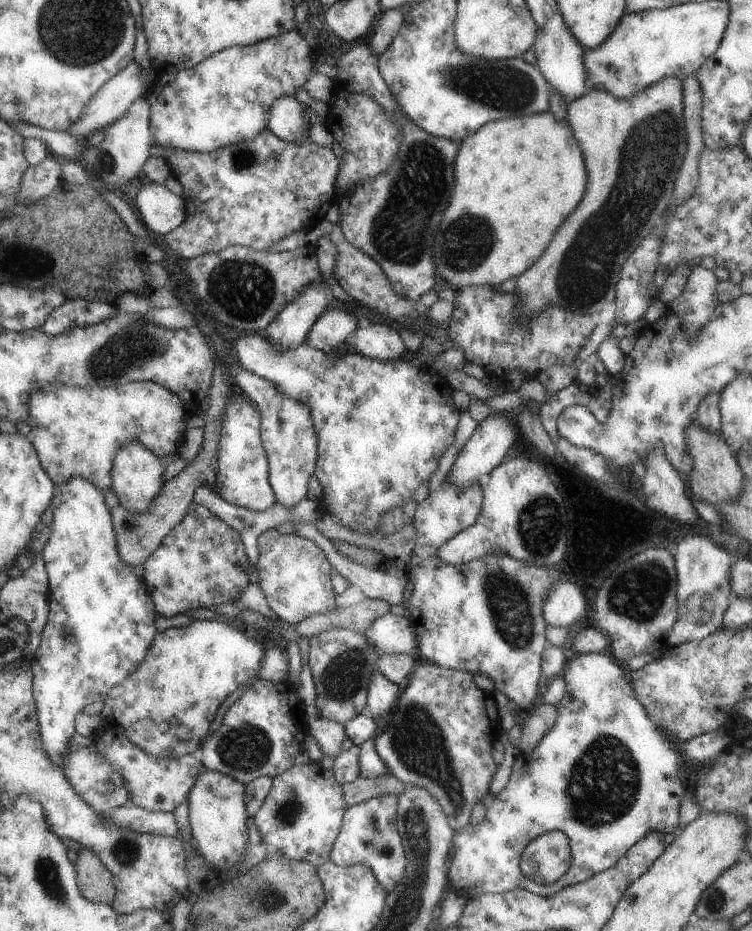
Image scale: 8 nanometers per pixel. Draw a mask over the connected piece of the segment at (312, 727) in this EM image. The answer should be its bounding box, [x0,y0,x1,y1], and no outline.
[304,705,347,758]

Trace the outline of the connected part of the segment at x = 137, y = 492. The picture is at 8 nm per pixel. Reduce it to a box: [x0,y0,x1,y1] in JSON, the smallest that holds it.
[110,440,166,513]

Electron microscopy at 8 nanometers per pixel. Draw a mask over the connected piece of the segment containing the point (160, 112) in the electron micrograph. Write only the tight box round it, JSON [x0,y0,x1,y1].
[145,28,316,153]

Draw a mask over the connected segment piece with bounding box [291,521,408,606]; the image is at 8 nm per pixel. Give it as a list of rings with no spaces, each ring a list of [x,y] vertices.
[[[291,522],[296,524],[296,533],[300,535],[300,537],[310,539],[314,541],[316,545],[320,546],[322,551],[326,553],[326,556],[328,557],[328,560],[330,561],[330,564],[333,566],[334,570],[344,576],[344,578],[346,578],[351,584],[358,586],[358,588],[360,588],[360,590],[362,590],[362,592],[366,594],[369,599],[386,601],[389,605],[399,604],[403,606],[404,586],[408,578],[408,571],[397,569],[394,566],[390,566],[385,571],[365,567],[362,564],[358,564],[355,561],[349,560],[348,557],[345,557],[342,553],[336,551],[334,542],[324,537],[323,534],[318,531],[317,527],[315,526],[315,522]]]

